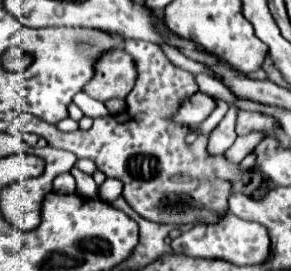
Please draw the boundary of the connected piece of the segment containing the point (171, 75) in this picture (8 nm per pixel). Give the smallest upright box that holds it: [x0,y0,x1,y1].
[16,40,274,224]

